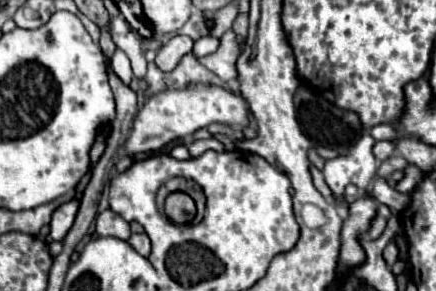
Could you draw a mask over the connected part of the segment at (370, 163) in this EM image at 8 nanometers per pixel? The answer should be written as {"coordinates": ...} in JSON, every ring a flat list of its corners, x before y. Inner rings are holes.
{"coordinates":[[361,134,357,144,353,144,343,156,325,162,323,176,333,196,341,200,347,184,355,184,359,192,365,192,377,174,377,160,371,156,371,144,375,140,369,134]]}

